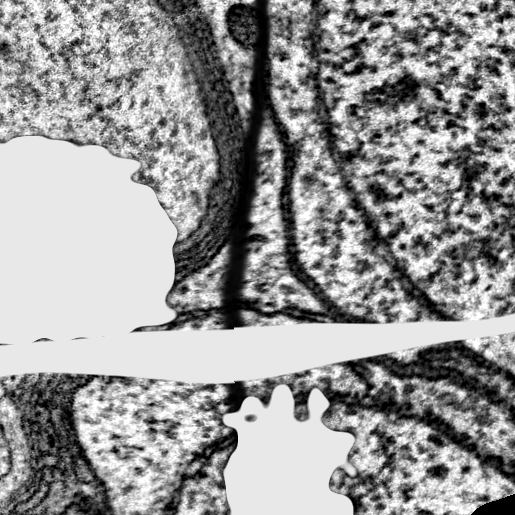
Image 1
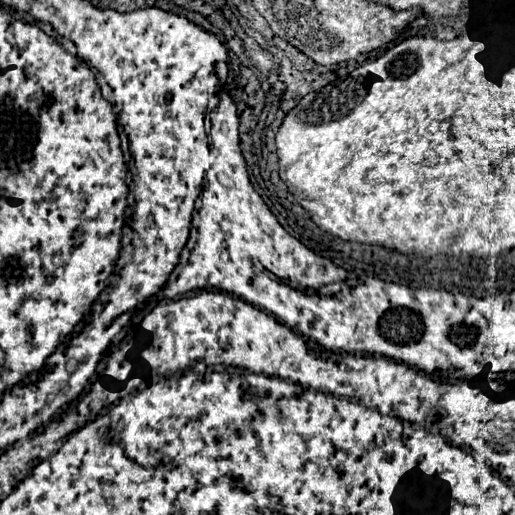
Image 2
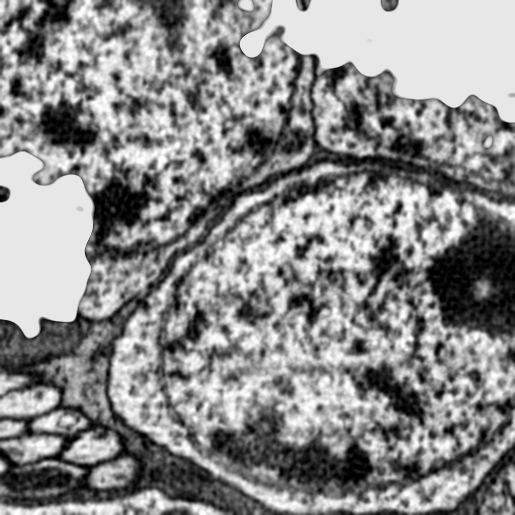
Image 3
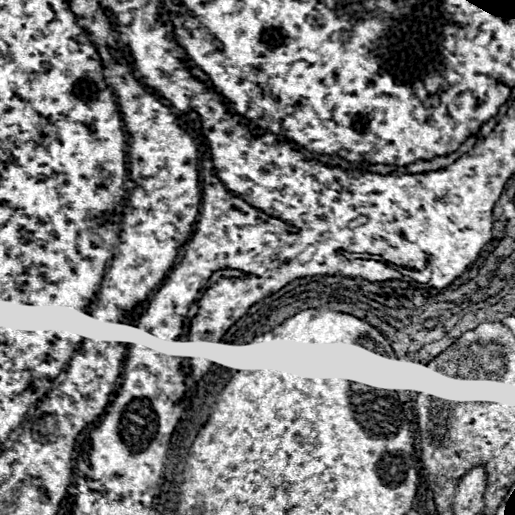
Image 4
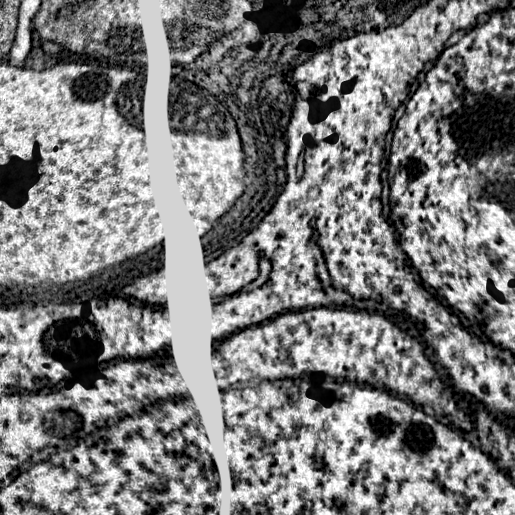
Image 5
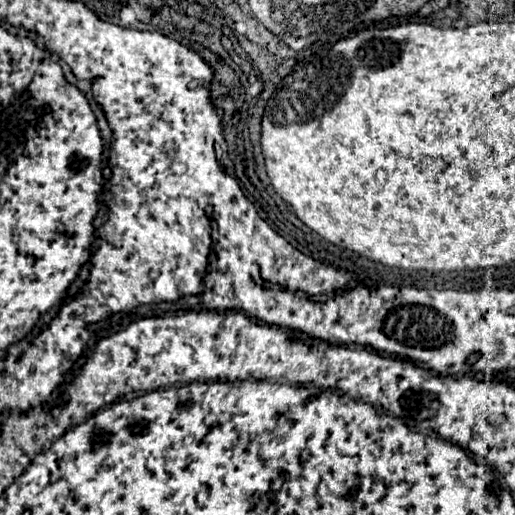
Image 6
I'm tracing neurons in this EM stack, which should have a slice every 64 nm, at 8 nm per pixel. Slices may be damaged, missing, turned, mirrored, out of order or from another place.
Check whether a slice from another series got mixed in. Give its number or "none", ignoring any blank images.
3

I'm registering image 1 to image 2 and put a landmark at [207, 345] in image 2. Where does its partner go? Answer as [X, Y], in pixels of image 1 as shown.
[358, 255]

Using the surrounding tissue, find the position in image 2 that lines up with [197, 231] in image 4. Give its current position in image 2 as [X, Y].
[226, 288]

